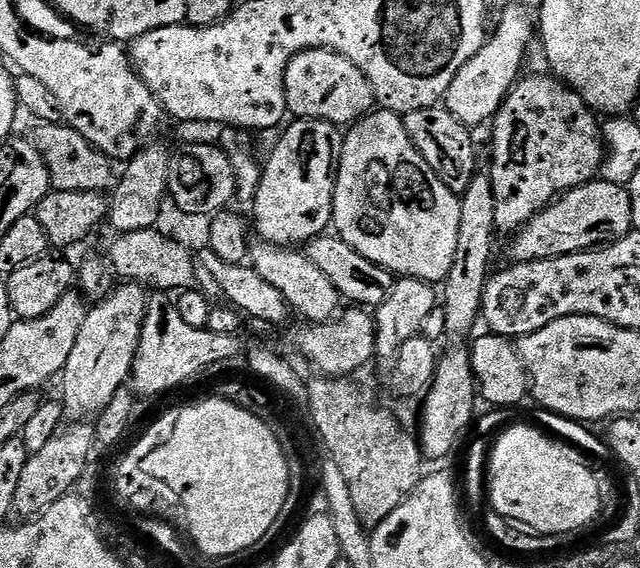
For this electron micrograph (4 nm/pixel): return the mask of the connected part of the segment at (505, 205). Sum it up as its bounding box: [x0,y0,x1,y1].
[487,76,607,234]

